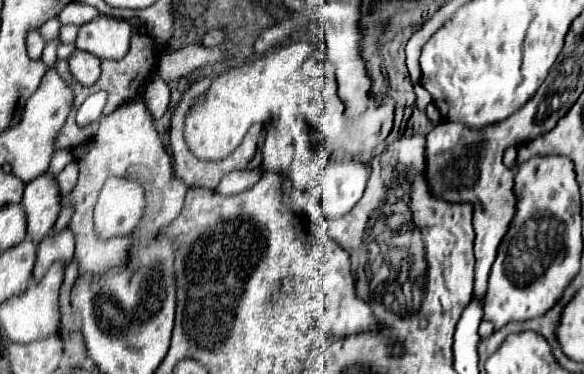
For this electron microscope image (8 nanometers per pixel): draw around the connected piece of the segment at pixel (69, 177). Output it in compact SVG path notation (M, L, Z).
M73 159L59 175L57 175L57 181L59 181L59 189L61 189L61 195L67 197L75 183L77 183L77 177L79 177L79 165L77 165L77 159Z

